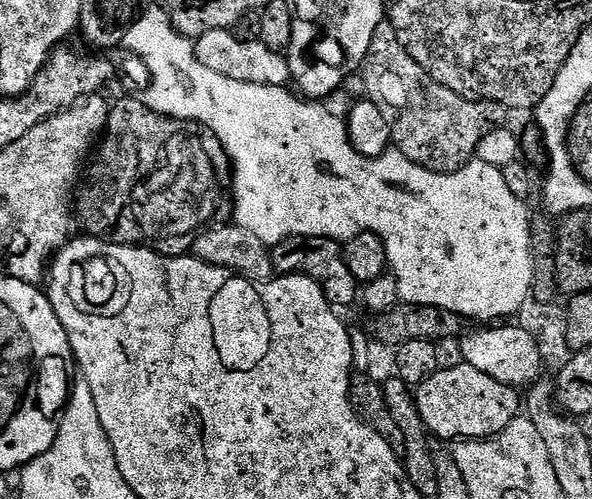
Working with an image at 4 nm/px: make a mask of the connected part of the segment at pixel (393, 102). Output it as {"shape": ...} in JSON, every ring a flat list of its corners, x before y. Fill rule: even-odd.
{"shape":[[385,33,375,34,371,41,371,50,365,52,361,63,361,75,366,82,366,95,378,107,385,122,389,125,391,141,411,162,432,170,438,174,452,174,466,166,476,157,481,140,489,132,508,125,509,111,506,106,496,102,474,102,461,97,449,88,439,86,436,81,396,42,396,39]]}

